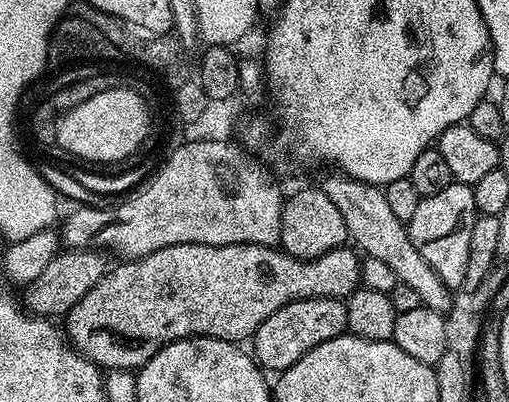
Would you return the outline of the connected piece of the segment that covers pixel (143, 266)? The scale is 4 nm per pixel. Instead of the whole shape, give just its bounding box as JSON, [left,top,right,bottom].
[65,243,360,371]

